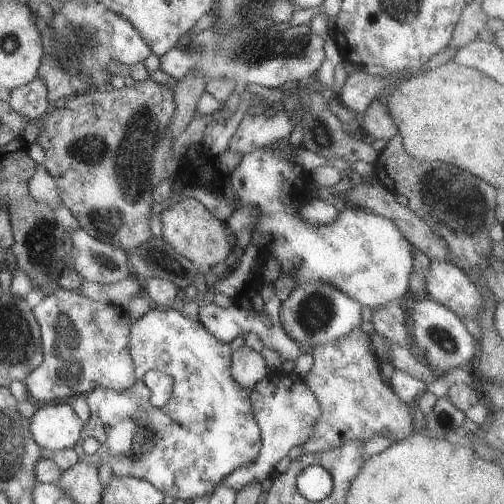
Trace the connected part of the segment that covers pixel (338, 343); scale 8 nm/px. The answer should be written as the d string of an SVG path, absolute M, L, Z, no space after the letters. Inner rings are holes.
M355 327L333 342L312 347L310 355L312 366L302 382L317 400L321 414L315 420L309 440L300 446L302 454L328 451L349 440L364 443L385 436L398 441L411 432L414 418L410 417L408 406L395 396L390 384L381 380L380 361L371 352L371 342L363 330Z

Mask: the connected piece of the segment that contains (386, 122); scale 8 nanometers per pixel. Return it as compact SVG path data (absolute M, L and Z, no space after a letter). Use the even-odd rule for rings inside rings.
M381 95L371 100L362 114L361 126L377 140L379 145L397 135L396 124L393 124Z

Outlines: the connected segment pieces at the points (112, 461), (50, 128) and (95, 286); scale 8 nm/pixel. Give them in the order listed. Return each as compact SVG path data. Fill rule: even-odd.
M152 306L151 309L138 317L130 324L128 336L128 349L132 360L135 382L125 390L109 390L108 388L93 388L84 397L90 414L89 420L82 426L77 442L72 446L79 458L79 462L93 464L96 467L106 464L112 470L112 476L117 478L143 479L154 486L164 496L184 501L197 500L205 496L210 497L214 486L233 472L235 468L244 467L255 460L260 450L260 432L253 418L249 391L241 388L229 376L230 354L229 344L215 340L214 336L207 334L199 321L183 316L180 311L167 307L166 309ZM147 370L159 370L172 380L171 394L161 407L154 407L149 403L149 390L143 384L143 374ZM109 426L121 426L121 434L129 436L131 442L117 448L117 452L135 452L135 458L115 458L103 446L105 430ZM85 438L95 438L101 442L93 454L83 453L81 444Z
M146 78L141 82L134 84L128 83L124 87L119 89L111 89L105 85L95 86L91 90L87 91L83 95L76 93L74 98L66 100L66 103L62 108L56 108L53 106L51 112L45 112L41 117L41 134L37 136L35 143L41 146L44 152L43 168L49 173L49 176L53 178L59 190L59 200L64 208L67 208L71 215L77 221L77 224L81 230L85 230L93 240L100 240L107 244L112 244L125 252L137 248L139 244L143 244L145 240L150 237L149 225L147 224L147 217L149 216L149 208L153 204L153 188L163 180L171 181L173 178L177 178L177 173L182 169L183 164L186 162L186 157L177 158L177 160L171 159L172 154L172 141L165 136L165 128L167 126L169 118L173 114L173 92L171 92L171 86L163 86L163 84L157 84L151 78Z
M131 275L111 284L81 282L81 286L74 290L77 294L105 304L116 304L125 308L127 302L135 296L143 295L142 285Z

